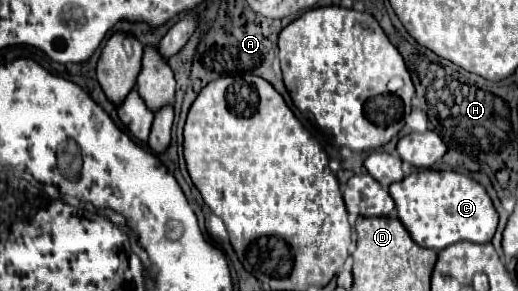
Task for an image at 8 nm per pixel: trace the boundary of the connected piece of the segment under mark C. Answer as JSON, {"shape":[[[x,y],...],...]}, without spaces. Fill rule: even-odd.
{"shape":[[[415,169],[403,181],[393,183],[389,193],[395,199],[401,223],[409,231],[411,239],[421,247],[441,251],[459,241],[491,243],[497,231],[499,213],[495,211],[491,197],[481,183],[463,173]],[[409,193],[415,197],[409,197]]]}

